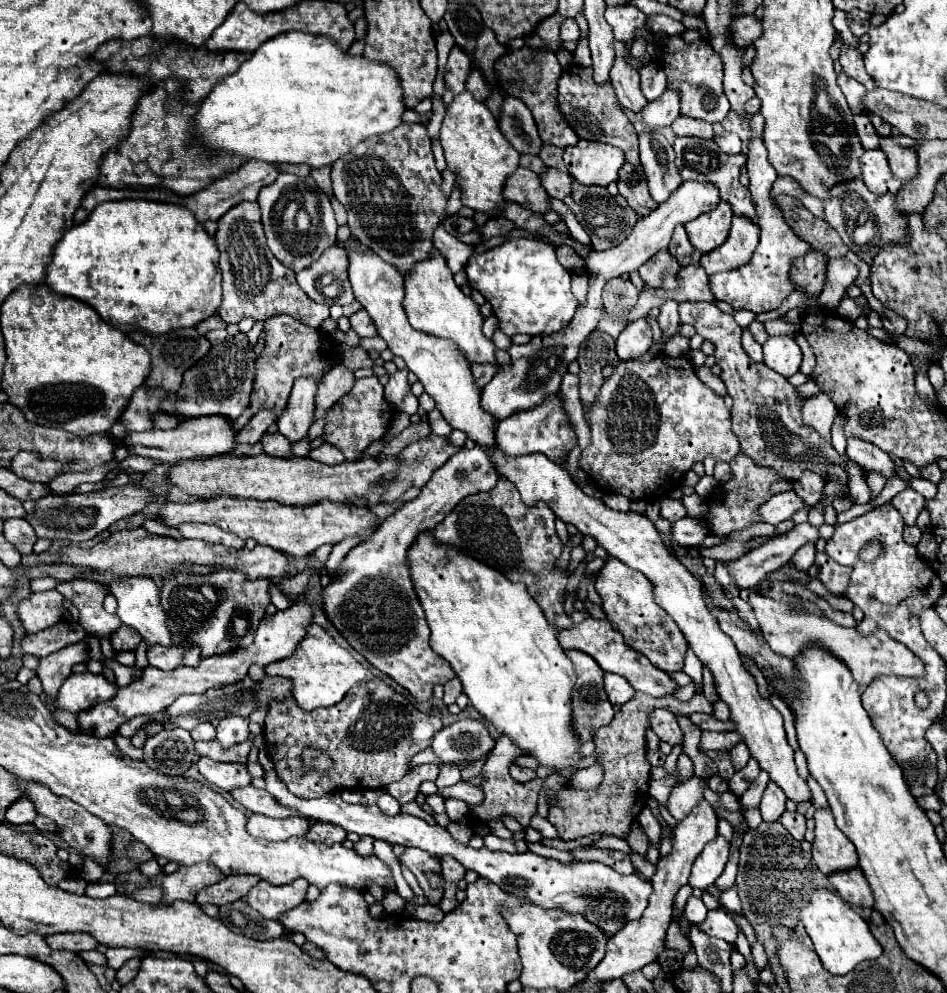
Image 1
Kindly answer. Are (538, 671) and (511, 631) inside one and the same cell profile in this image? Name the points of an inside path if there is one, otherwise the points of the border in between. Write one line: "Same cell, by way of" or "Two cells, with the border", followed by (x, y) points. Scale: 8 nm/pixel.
Same cell, by way of (521, 653)

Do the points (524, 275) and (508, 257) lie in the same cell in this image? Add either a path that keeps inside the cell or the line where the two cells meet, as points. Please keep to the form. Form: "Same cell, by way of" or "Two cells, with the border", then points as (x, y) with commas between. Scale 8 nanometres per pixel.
Same cell, by way of (514, 266)

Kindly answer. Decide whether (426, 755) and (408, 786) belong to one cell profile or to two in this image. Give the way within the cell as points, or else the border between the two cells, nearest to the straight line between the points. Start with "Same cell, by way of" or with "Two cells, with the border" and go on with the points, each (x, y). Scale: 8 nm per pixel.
Two cells, with the border (409, 769), (414, 769), (416, 766), (421, 766), (422, 764), (427, 763), (436, 763), (441, 765)

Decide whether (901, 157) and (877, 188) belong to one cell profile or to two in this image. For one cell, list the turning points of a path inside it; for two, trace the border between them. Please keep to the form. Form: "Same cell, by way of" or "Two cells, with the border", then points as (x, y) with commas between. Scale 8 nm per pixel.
Two cells, with the border (879, 147), (881, 148), (881, 151), (884, 151), (884, 154), (887, 156), (889, 167), (893, 172), (893, 177), (899, 178), (903, 183)

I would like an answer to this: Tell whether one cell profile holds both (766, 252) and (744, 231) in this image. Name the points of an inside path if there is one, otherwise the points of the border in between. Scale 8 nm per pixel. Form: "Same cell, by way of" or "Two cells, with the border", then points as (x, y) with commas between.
Two cells, with the border (709, 275), (735, 270), (750, 261), (760, 239), (757, 223)

